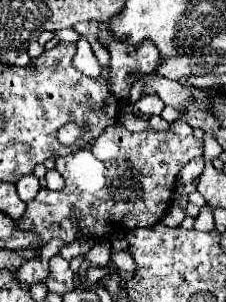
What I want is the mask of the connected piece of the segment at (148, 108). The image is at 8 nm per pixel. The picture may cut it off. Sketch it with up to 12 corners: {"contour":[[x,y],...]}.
{"contour":[[142,96],[132,108],[138,116],[154,116],[164,110],[156,96]]}

